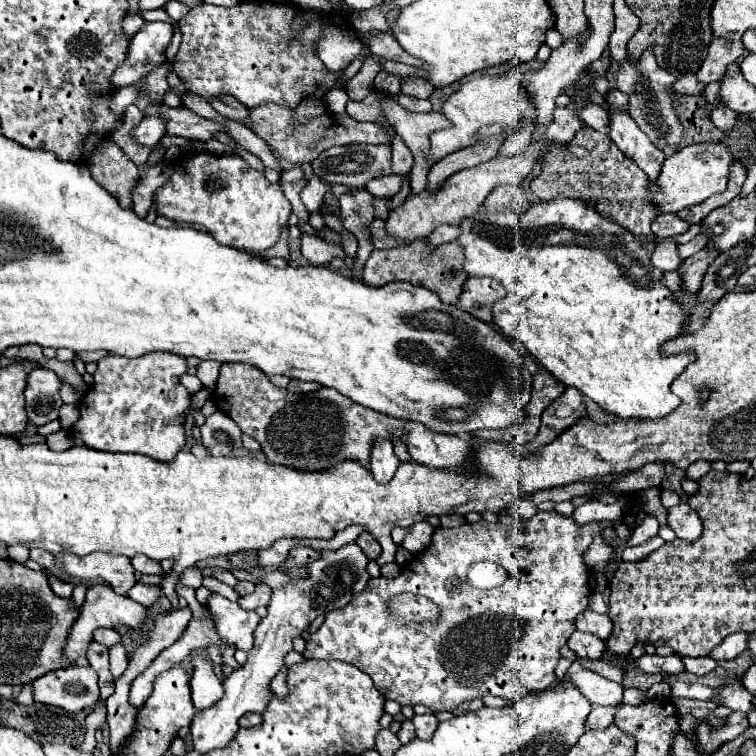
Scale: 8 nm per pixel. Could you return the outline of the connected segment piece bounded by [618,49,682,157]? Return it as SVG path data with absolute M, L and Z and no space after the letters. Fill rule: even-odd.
M646 49L638 65L626 59L618 75L618 89L630 95L630 117L634 117L638 127L652 139L654 145L658 145L666 153L666 157L670 157L676 151L676 145L682 139L682 125L672 107L672 93L670 93L674 81L676 81L674 75L658 67L650 49Z

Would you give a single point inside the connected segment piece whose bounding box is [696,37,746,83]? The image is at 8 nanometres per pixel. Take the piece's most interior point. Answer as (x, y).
(722, 52)

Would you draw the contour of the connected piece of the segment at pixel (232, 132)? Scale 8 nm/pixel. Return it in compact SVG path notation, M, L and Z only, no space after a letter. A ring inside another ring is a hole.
M224 121L224 123L226 123L226 127L228 127L228 135L230 135L232 139L236 139L244 149L248 149L250 153L258 155L258 157L262 159L262 163L264 163L266 169L274 169L274 171L282 173L282 167L280 167L278 159L272 155L270 147L266 145L264 139L260 139L256 133L252 133L246 125L240 125L240 123L236 123L236 121Z

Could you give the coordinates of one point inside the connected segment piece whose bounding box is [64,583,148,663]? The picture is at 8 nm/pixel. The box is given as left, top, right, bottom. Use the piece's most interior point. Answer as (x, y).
(103, 608)

